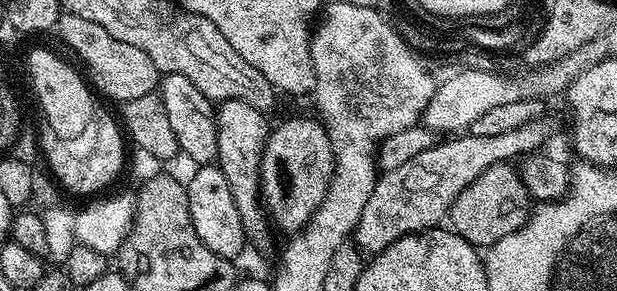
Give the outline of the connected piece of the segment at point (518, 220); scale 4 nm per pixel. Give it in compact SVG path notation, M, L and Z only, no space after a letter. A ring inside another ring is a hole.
M511 162L499 163L490 165L490 169L474 177L474 181L470 181L470 185L458 193L446 219L451 230L463 237L471 247L487 249L502 241L502 237L517 231L528 220L528 203L530 196L519 170Z

